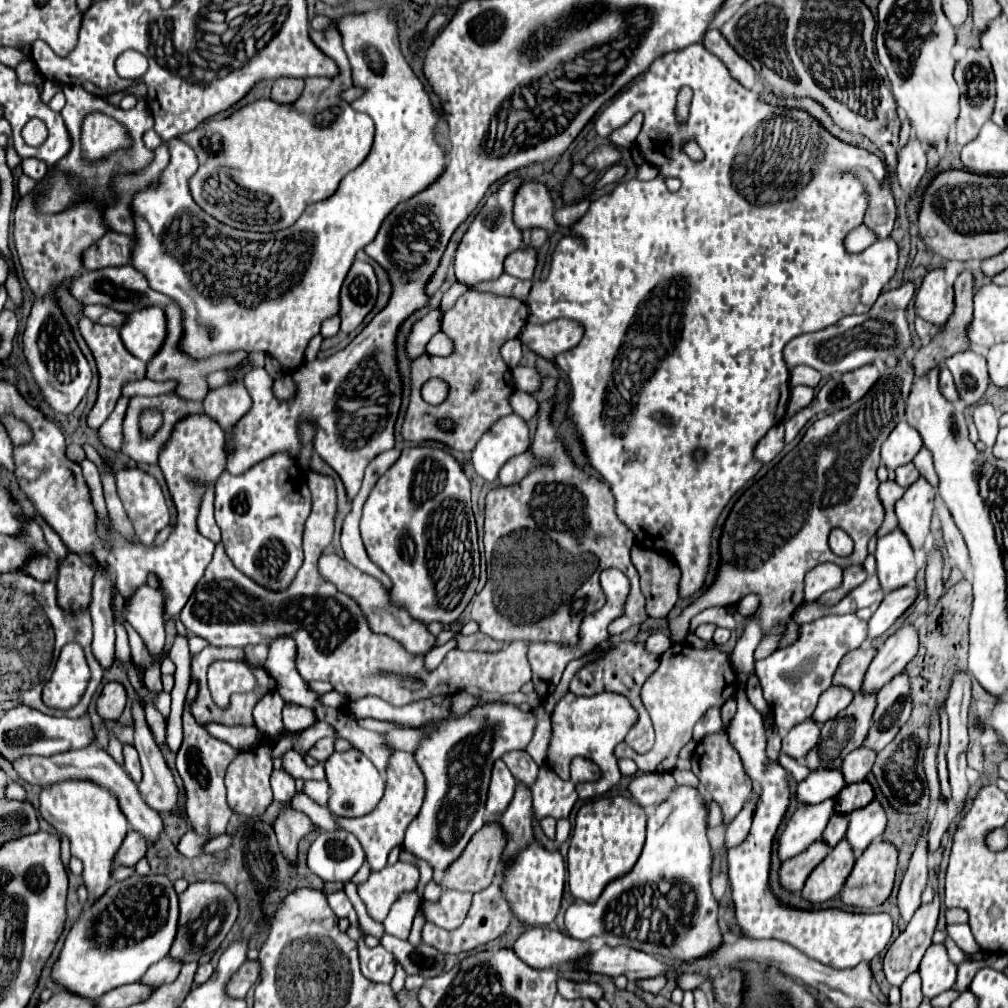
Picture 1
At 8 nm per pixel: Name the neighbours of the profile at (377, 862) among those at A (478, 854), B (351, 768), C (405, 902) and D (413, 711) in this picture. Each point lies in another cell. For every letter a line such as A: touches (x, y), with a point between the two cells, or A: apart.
A: apart
B: touches (372, 809)
C: apart
D: touches (423, 798)

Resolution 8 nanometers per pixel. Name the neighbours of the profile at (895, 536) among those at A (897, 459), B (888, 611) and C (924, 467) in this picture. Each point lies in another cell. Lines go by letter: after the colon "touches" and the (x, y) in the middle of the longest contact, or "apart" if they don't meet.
A: apart
B: touches (899, 587)
C: apart

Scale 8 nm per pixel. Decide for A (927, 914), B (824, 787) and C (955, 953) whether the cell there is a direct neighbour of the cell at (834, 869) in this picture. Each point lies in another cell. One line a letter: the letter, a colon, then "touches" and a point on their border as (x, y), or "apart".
A: apart
B: apart
C: apart

